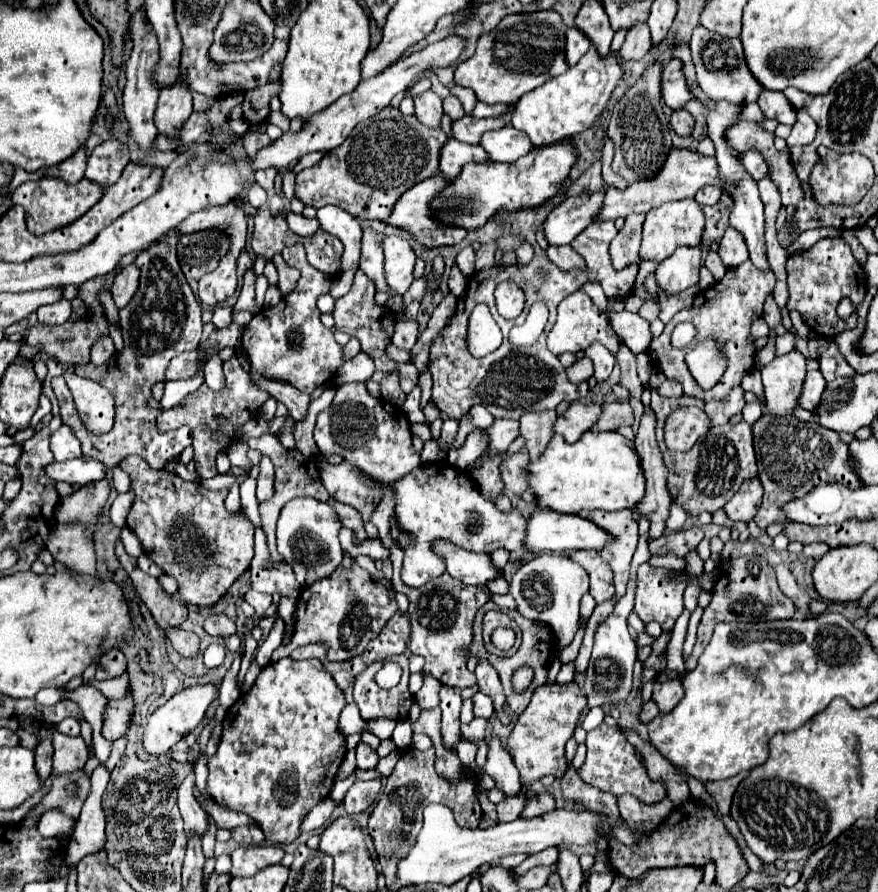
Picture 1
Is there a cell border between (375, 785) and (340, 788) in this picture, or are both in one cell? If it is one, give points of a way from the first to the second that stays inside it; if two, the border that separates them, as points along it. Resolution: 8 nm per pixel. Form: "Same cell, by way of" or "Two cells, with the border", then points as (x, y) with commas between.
Two cells, with the border (342, 804), (345, 794), (348, 792), (348, 789), (355, 783), (356, 779)

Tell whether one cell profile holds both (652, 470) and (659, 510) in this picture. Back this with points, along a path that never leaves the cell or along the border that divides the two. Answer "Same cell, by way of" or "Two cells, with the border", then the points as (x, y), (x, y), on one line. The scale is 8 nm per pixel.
Same cell, by way of (659, 492)

